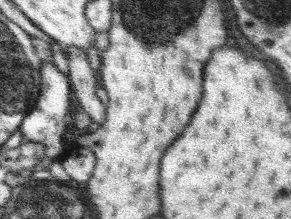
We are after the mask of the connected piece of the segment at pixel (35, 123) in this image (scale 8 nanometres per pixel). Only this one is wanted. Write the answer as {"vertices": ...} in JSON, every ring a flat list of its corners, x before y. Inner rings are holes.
{"vertices":[[43,61,41,76,41,91,35,106,26,114,19,126,24,141,44,143,44,155,52,160,60,159,68,147,63,141,64,129,68,129,72,118,68,117,69,106,72,102,72,90,69,75,63,74,53,61]]}

